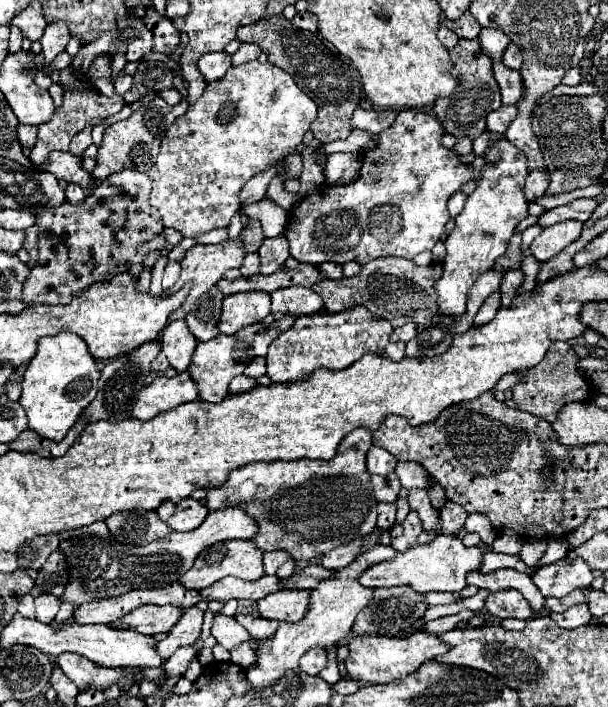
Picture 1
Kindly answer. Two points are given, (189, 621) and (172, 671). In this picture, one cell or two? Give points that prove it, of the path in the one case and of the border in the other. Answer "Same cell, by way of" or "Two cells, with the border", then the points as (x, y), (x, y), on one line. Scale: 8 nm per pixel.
Two cells, with the border (166, 660), (170, 659), (171, 655), (173, 655), (173, 653), (176, 653), (176, 650), (179, 649), (179, 647), (192, 646)

